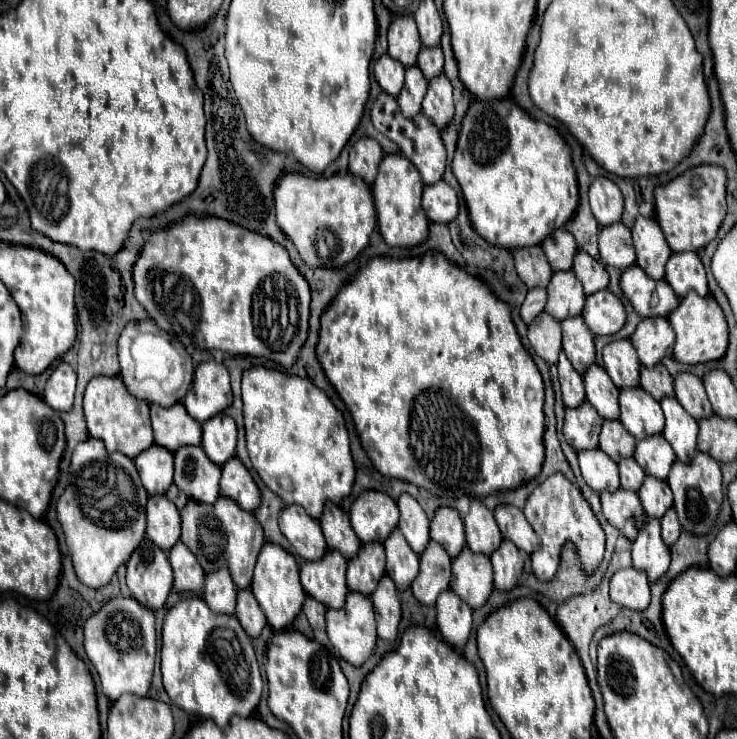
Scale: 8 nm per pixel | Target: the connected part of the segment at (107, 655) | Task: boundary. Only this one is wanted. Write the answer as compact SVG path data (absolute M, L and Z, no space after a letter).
M115 596L105 606L95 612L85 622L85 652L89 662L95 666L103 694L109 700L117 700L123 694L139 694L147 696L153 666L155 666L155 650L157 650L157 634L155 634L155 616L149 608L141 606L133 596L123 598Z

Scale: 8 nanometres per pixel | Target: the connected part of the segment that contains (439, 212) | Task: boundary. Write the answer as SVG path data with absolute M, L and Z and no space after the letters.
M439 180L423 188L423 210L431 222L451 222L457 216L459 202L455 190Z

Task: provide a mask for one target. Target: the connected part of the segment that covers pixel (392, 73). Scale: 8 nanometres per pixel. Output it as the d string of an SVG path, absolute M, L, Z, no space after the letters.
M383 54L375 66L373 66L373 74L379 82L379 86L391 94L397 96L397 92L401 92L403 88L403 74L405 74L405 66L397 60L393 60L389 54Z

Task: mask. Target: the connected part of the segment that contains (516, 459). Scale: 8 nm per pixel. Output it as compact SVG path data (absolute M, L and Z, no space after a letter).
M425 252L425 256L415 258L389 258L389 256L377 256L371 258L357 276L345 284L335 300L329 304L329 308L321 316L321 332L317 342L317 360L349 408L363 450L371 458L373 466L387 478L399 478L405 482L411 482L419 488L425 488L437 496L449 496L449 498L485 498L497 490L513 490L531 478L535 478L541 472L543 464L543 380L541 374L529 356L529 352L523 348L521 338L517 334L517 328L513 328L509 306L501 300L497 300L487 284L483 284L479 278L467 274L459 266L451 266L445 256L435 252Z

